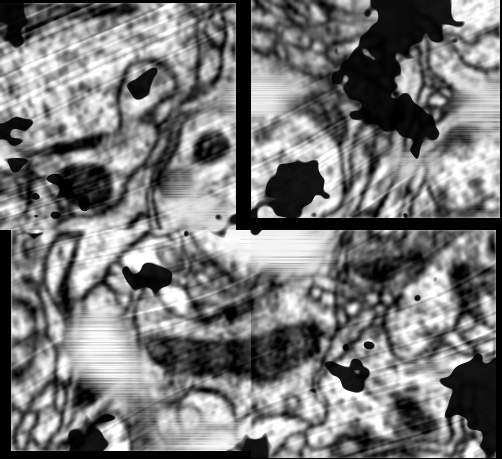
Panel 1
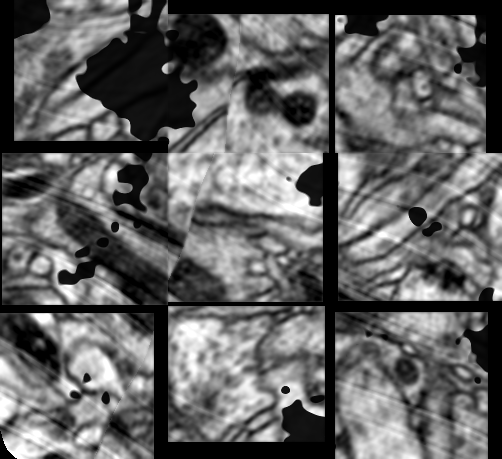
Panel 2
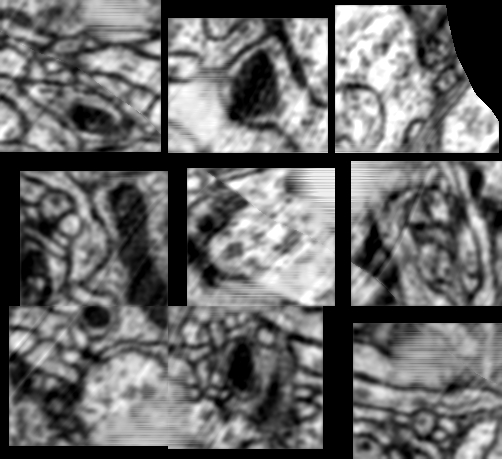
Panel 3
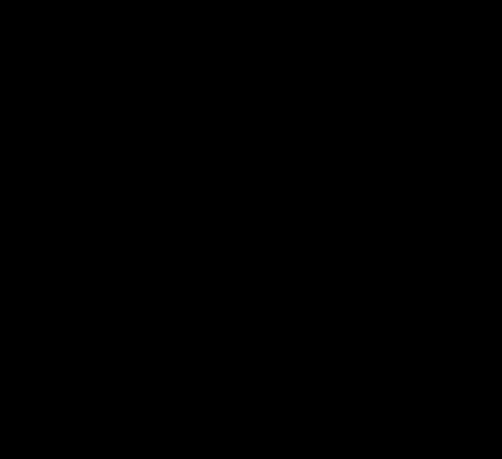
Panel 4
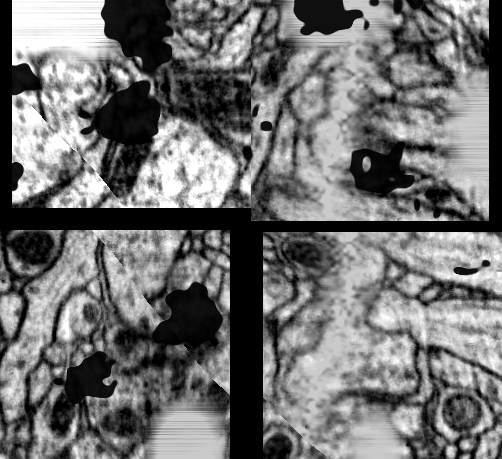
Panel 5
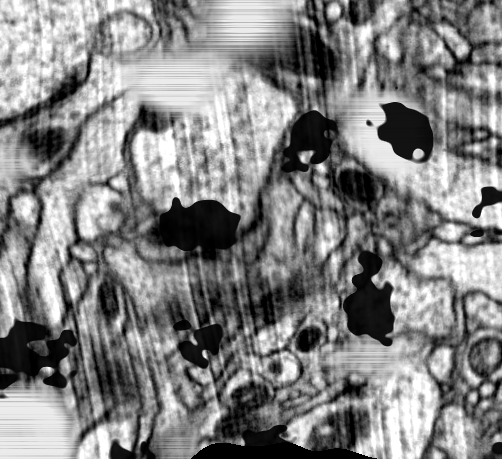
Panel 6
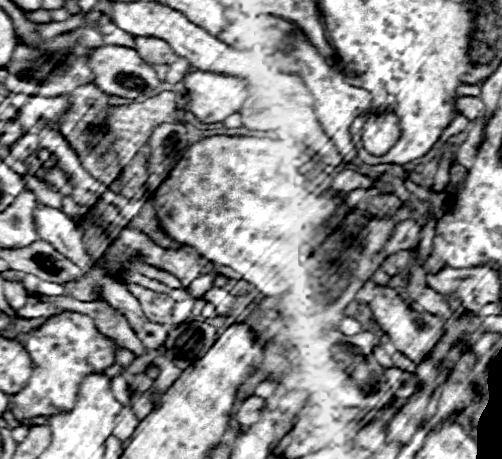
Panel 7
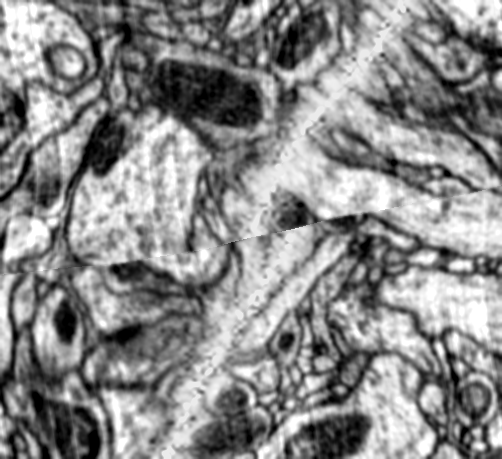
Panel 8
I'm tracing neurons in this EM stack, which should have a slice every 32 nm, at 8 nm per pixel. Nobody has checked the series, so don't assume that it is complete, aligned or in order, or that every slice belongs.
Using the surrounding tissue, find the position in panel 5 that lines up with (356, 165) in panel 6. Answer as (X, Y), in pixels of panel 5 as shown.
(305, 237)

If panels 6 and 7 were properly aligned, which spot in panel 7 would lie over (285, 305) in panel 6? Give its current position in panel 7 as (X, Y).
(93, 247)

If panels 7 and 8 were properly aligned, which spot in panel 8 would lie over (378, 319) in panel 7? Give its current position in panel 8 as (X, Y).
(254, 33)

